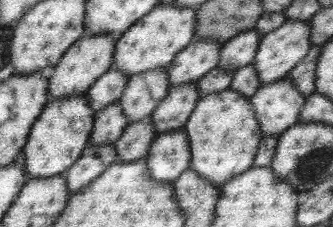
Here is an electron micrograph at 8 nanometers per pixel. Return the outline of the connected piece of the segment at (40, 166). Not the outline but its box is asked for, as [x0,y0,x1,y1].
[20,96,93,180]

